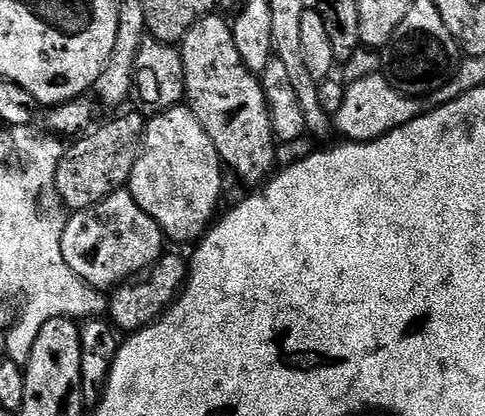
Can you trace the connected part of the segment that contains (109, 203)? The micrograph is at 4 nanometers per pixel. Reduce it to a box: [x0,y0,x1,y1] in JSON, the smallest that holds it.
[58,188,165,292]

